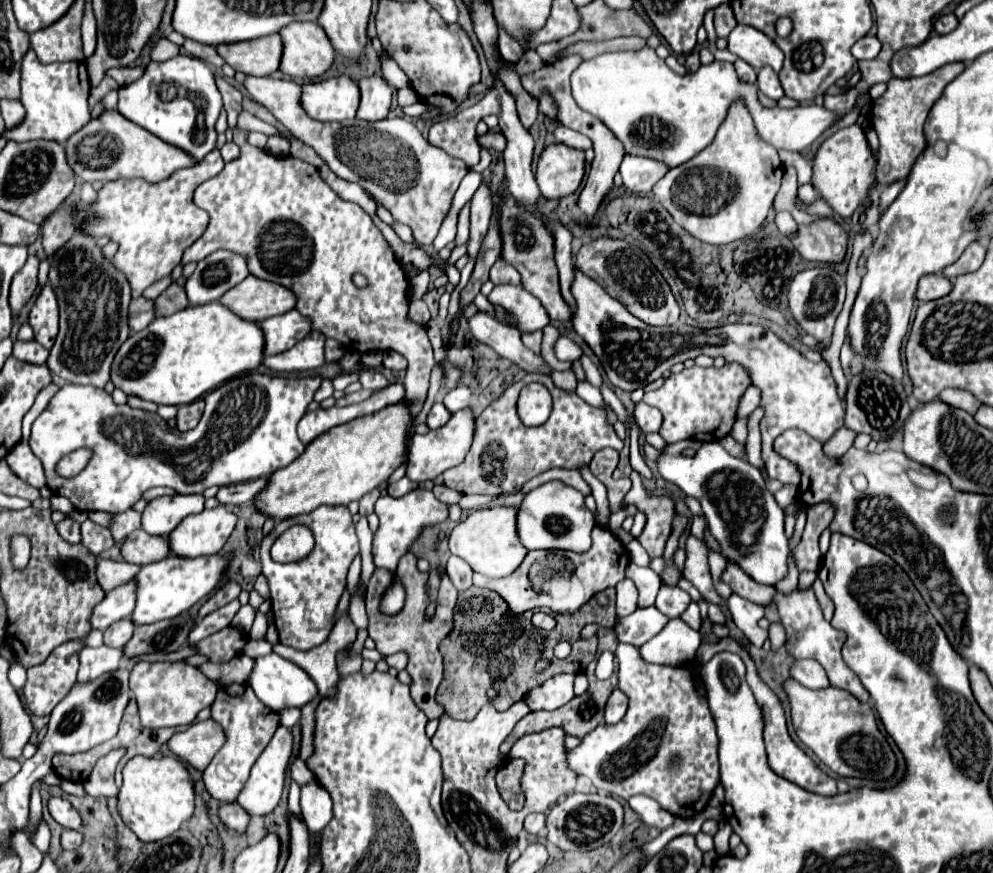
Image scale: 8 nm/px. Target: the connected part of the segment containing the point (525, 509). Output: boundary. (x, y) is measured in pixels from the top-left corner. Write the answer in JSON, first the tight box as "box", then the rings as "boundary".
{"box":[516,481,596,551],"boundary":[[[550,481],[536,489],[532,489],[518,507],[516,513],[516,531],[520,543],[532,549],[570,549],[570,551],[584,551],[590,549],[590,531],[596,525],[592,511],[584,505],[584,495],[564,485],[562,481]]]}

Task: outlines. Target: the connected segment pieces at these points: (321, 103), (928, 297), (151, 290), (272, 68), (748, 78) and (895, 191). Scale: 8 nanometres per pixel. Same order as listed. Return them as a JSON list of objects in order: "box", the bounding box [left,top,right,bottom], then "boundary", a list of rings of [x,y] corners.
[{"box":[300,77,358,121],"boundary":[[[332,77],[318,83],[302,85],[300,105],[308,117],[316,121],[342,121],[354,119],[358,101],[358,85],[346,77]]]},{"box":[916,273,952,301],"boundary":[[[930,273],[930,275],[924,275],[920,281],[918,281],[918,291],[916,291],[916,297],[920,301],[932,301],[932,299],[938,299],[938,297],[944,297],[948,295],[952,289],[952,283],[940,275],[940,273]]]},{"box":[142,277,170,299],"boundary":[[[166,277],[164,281],[160,281],[160,283],[152,285],[152,287],[148,287],[148,289],[142,293],[142,297],[144,297],[144,299],[156,299],[168,285],[170,285],[170,277]]]},{"box":[216,35,284,77],"boundary":[[[280,35],[240,41],[236,45],[218,45],[216,51],[236,71],[257,77],[270,76],[278,71],[284,43]]]},{"box":[734,59,756,83],"boundary":[[[736,59],[734,67],[736,67],[736,73],[738,73],[740,81],[746,81],[746,83],[756,83],[756,71],[754,71],[754,69],[752,69],[746,61]]]},{"box":[879,178,907,211],"boundary":[[[907,178],[898,180],[888,186],[883,187],[881,198],[879,199],[880,211],[885,210],[896,199],[906,185],[906,182]]]}]

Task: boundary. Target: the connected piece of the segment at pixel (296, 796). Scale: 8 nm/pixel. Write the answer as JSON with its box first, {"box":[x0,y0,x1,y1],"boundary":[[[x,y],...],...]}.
{"box":[288,781,304,821],"boundary":[[[294,781],[290,783],[290,789],[288,789],[288,801],[290,801],[290,813],[292,813],[296,819],[304,821],[302,811],[300,811],[300,787],[298,787]]]}

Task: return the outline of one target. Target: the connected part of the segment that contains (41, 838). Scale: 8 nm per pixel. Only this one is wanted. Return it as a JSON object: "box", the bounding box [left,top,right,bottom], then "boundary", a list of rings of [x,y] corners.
{"box":[32,821,50,853],"boundary":[[[44,821],[40,823],[38,831],[34,833],[32,843],[38,847],[38,851],[40,851],[40,853],[46,853],[46,851],[48,851],[48,843],[50,843],[50,831],[48,831],[48,827],[46,827],[46,823],[44,823]]]}

